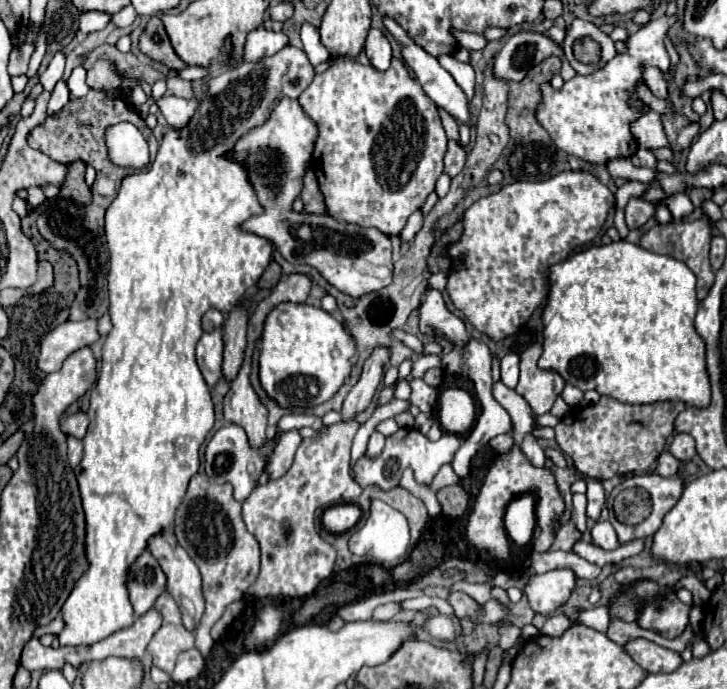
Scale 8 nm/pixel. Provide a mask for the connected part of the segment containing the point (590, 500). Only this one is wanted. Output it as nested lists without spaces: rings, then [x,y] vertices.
[[[587,480],[587,516],[597,520],[601,510],[605,508],[605,490],[599,480]]]

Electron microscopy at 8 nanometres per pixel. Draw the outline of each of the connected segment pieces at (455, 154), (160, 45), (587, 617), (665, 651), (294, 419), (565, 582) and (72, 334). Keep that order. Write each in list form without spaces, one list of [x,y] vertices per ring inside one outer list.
[[[449,140],[445,154],[445,172],[449,176],[457,176],[465,166],[465,158],[467,158],[465,146],[459,140]]]
[[[151,16],[143,34],[139,36],[139,50],[147,54],[151,60],[161,62],[169,70],[181,70],[185,68],[185,62],[179,60],[175,50],[171,48],[169,36],[159,20],[159,16]]]
[[[595,606],[595,608],[589,608],[589,610],[583,610],[579,614],[579,622],[593,628],[593,630],[599,630],[599,632],[607,632],[607,626],[609,626],[609,616],[607,616],[607,608],[605,606]]]
[[[637,638],[625,646],[631,658],[647,672],[673,672],[681,666],[681,654],[669,648],[663,648],[645,638]]]
[[[285,414],[279,424],[277,424],[277,430],[281,436],[281,432],[289,432],[293,428],[303,428],[303,426],[311,426],[315,420],[315,416],[305,416],[305,414]]]
[[[567,568],[531,576],[525,586],[529,606],[535,614],[551,616],[559,606],[563,606],[575,586],[575,574]]]
[[[87,318],[81,322],[63,322],[55,330],[51,330],[45,340],[41,342],[41,352],[39,352],[39,368],[47,374],[57,372],[63,364],[63,360],[83,348],[93,344],[97,338],[100,338],[97,332],[97,320]]]

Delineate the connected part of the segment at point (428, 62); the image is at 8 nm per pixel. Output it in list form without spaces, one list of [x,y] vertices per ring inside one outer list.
[[[383,16],[383,24],[385,24],[385,28],[387,28],[387,32],[399,42],[399,46],[401,46],[401,54],[403,54],[403,60],[407,62],[407,66],[415,72],[415,76],[417,76],[417,80],[419,80],[419,84],[423,86],[423,90],[425,90],[425,94],[437,104],[437,106],[441,106],[441,108],[445,108],[457,122],[471,122],[471,114],[469,114],[469,106],[467,106],[467,98],[465,98],[465,94],[463,94],[463,90],[457,86],[457,82],[453,80],[453,76],[439,64],[439,60],[437,58],[433,58],[433,56],[429,56],[411,36],[409,36],[409,32],[405,32],[405,28],[401,28],[401,24],[397,24],[393,18],[389,18],[389,16]]]

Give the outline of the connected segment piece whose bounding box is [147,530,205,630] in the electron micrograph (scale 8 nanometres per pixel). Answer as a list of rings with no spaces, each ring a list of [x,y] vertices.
[[[167,530],[161,532],[161,536],[153,536],[153,540],[149,540],[147,550],[157,558],[157,562],[161,564],[161,568],[167,576],[167,592],[175,598],[177,606],[181,608],[185,628],[195,630],[199,620],[201,620],[203,608],[205,608],[205,602],[201,596],[201,576],[199,576],[197,564],[193,564],[193,558],[185,552],[185,548],[181,548],[177,544],[177,536],[173,536],[173,532],[167,532]]]

